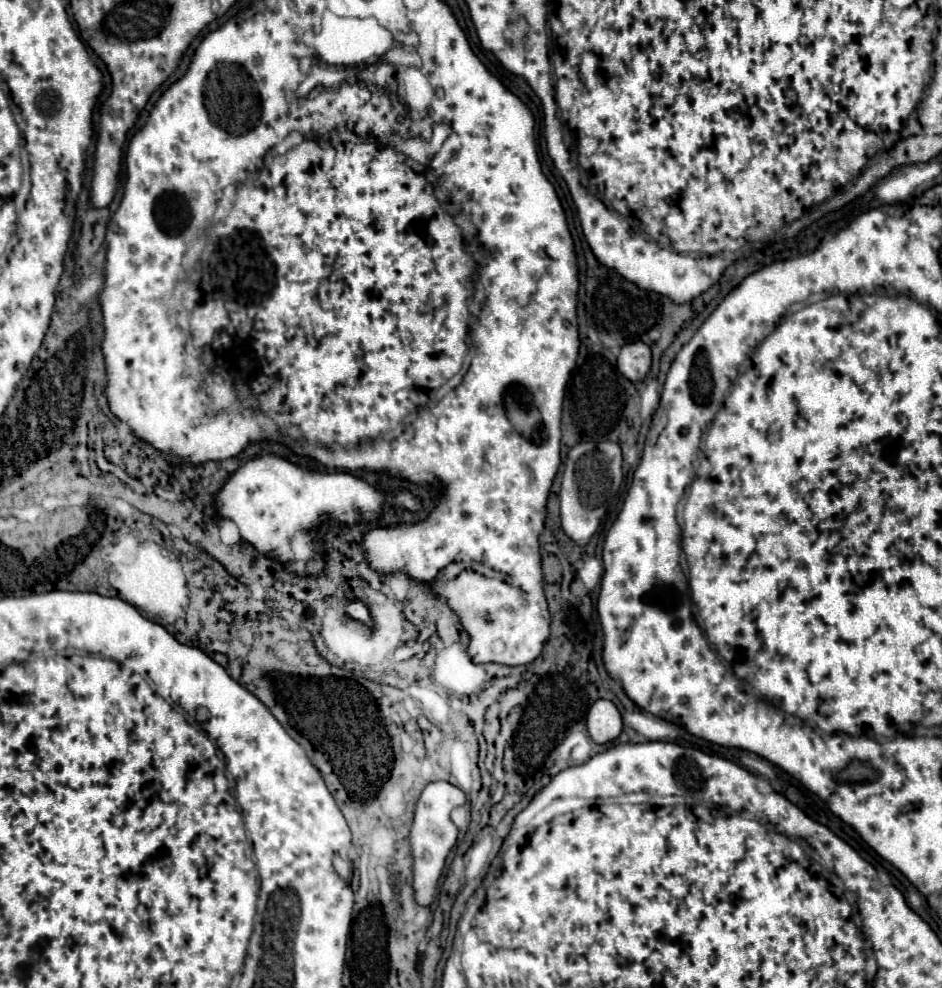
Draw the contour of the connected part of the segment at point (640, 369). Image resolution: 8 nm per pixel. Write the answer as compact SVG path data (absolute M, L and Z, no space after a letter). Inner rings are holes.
M641 341L625 345L621 349L621 353L619 353L617 369L631 383L643 381L649 375L649 371L651 371L651 349L645 343L641 343Z

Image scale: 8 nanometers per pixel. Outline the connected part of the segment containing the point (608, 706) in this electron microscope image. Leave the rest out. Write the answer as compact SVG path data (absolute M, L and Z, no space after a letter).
M597 699L587 713L587 729L593 741L599 745L617 739L621 733L621 713L615 703Z

